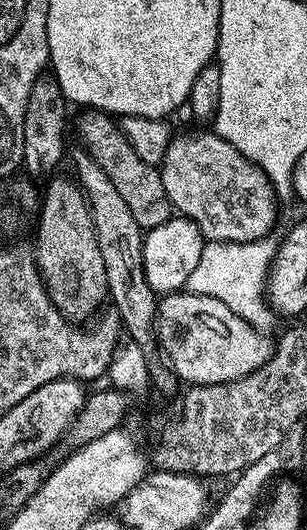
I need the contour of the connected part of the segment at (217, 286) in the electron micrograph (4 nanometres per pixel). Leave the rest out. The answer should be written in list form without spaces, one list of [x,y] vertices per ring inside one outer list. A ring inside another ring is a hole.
[[[273,237],[256,239],[253,243],[206,242],[202,256],[191,271],[188,290],[196,295],[215,297],[223,301],[231,313],[243,317],[243,321],[258,329],[269,329],[275,320],[275,312],[265,298],[265,279],[277,252],[278,240]]]

